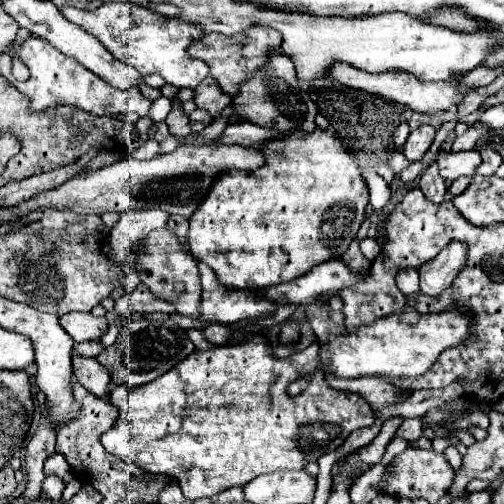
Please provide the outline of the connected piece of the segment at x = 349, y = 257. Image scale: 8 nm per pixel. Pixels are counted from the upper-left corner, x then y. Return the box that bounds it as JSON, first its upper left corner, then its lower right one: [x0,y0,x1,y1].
[342,236,371,274]

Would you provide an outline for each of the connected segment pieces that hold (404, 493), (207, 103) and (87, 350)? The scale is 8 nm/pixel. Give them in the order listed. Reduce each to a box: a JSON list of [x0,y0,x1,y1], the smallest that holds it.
[[380,445,456,503],[194,77,232,117],[76,339,104,355]]

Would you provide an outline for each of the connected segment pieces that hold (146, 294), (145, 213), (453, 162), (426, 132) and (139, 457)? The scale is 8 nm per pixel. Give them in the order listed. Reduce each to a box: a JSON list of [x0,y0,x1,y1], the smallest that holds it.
[[130,285,174,313],[110,209,168,265],[438,143,482,181],[404,125,436,163],[102,337,374,501]]

